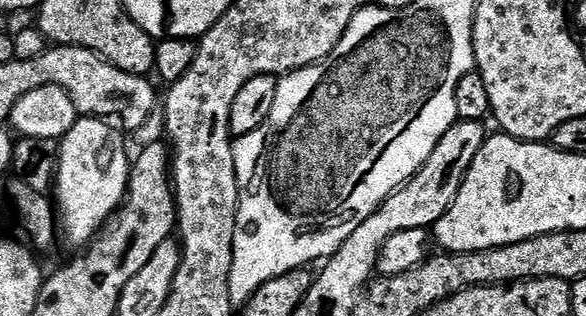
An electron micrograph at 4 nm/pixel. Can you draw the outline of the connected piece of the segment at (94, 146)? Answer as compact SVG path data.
M80 118L59 146L59 172L53 185L57 224L62 235L63 232L67 235L68 242L79 249L94 240L127 195L133 160L130 155L127 157L124 133L107 124L110 123L103 118Z

